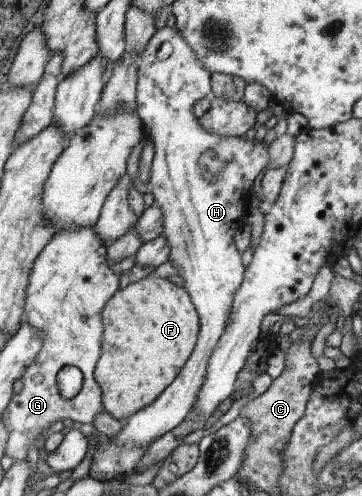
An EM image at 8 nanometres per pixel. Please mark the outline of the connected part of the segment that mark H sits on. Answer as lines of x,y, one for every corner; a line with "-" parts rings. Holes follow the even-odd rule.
164,26
151,38
145,51
141,53
135,109
143,120
145,134
150,136
156,147
150,179
150,193
153,203
161,208
164,215
164,236
171,248
170,261
178,270
177,275
184,280
183,287
190,293
195,307
198,309
201,329
193,355
173,383
155,403
124,421
121,431
116,436
110,437
118,444
129,444
134,448
153,445
159,438
181,425
196,406
206,380
210,359
230,324
234,299
246,276
243,257
235,245
237,223
247,217
247,207
253,185
255,185
257,177
265,169
267,170
270,164
270,146
263,143
262,140
247,139
245,136
220,136
218,133
211,133
200,124
200,119
194,114
194,105
207,97
211,97
211,72
201,60
198,60
196,51
180,34
176,26
-
165,41
171,43
173,51
168,58
161,60
157,57
157,53
-
213,148
217,151
219,159
225,160
227,167
216,182
208,182
201,171
200,159
203,153

